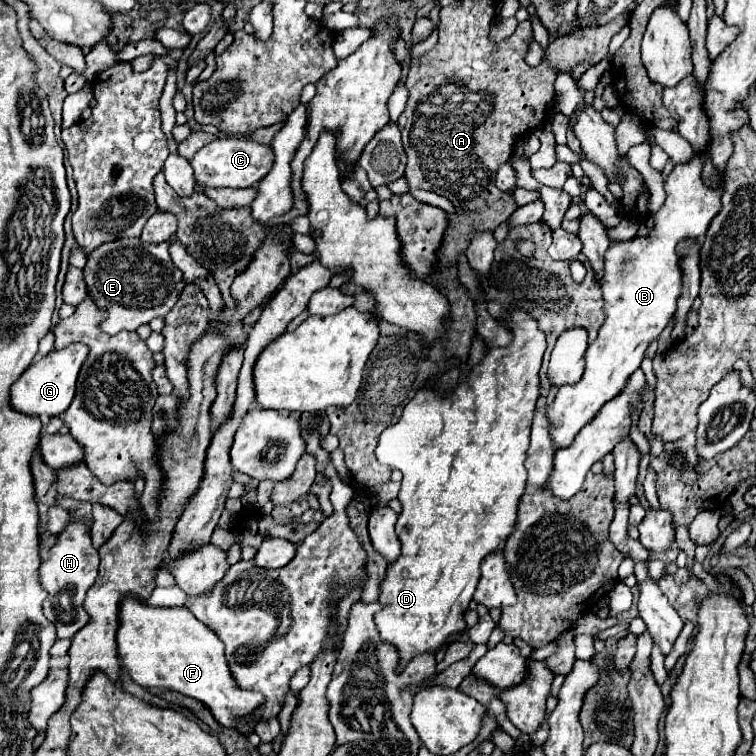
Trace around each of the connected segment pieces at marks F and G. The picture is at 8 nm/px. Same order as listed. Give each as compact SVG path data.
M125 598L121 602L121 626L117 630L117 648L123 668L131 678L145 688L169 688L205 704L213 718L223 728L235 728L237 720L245 718L261 704L265 696L257 692L245 692L237 686L225 654L223 642L203 622L193 618L187 608L153 608Z
M73 344L73 346L67 346L65 350L53 350L39 362L31 364L21 374L19 382L13 384L11 388L11 408L27 416L43 416L43 414L61 416L69 408L75 396L75 382L77 382L79 368L85 360L85 354L87 354L87 348L83 344Z

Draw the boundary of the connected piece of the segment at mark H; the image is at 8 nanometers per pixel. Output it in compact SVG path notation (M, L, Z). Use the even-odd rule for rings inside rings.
M77 520L69 524L67 530L57 536L57 544L49 550L49 558L41 562L41 568L39 568L41 584L49 592L47 600L43 602L43 612L47 620L55 624L59 640L73 638L89 622L89 614L83 608L83 600L85 600L87 590L97 580L99 554L91 544L85 524L89 524L89 520Z

